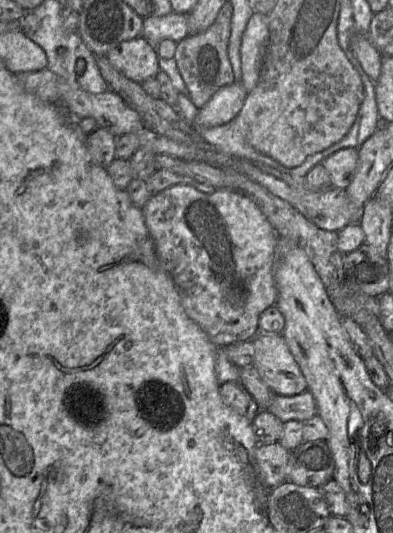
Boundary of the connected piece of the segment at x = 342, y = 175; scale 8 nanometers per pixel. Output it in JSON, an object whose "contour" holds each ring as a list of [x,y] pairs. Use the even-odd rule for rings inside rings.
{"contour":[[[345,148],[321,162],[328,171],[334,188],[346,189],[349,186],[354,177],[358,159],[358,148]]]}

